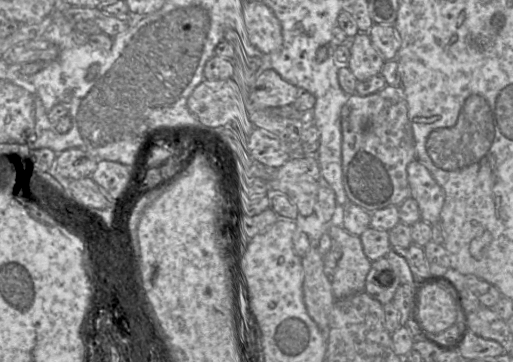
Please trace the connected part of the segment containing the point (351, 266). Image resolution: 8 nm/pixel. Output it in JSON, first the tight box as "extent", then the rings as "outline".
{"extent":[328,225,372,299],"outline":[[[332,225],[328,234],[341,248],[341,258],[331,276],[334,297],[339,299],[364,291],[366,277],[371,269],[372,261],[365,255],[360,237],[349,233],[341,225]]]}

